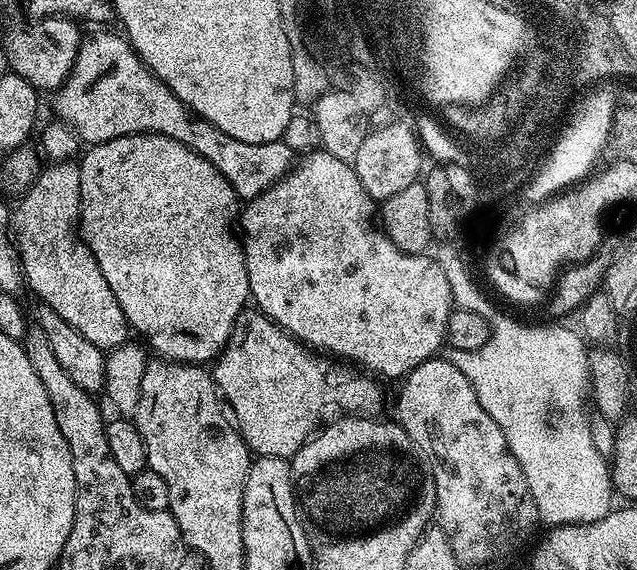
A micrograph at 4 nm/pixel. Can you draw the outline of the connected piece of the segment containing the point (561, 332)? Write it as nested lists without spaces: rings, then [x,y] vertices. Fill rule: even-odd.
[[[513,317],[507,321],[491,321],[491,332],[487,343],[483,343],[483,347],[479,347],[475,351],[449,349],[447,359],[452,365],[459,367],[459,371],[463,371],[463,375],[467,375],[467,379],[471,383],[483,411],[487,411],[487,415],[491,415],[491,419],[495,419],[495,423],[499,423],[499,431],[503,431],[503,439],[507,439],[507,447],[511,451],[511,455],[515,455],[515,459],[527,479],[527,487],[531,487],[531,495],[535,499],[538,518],[544,524],[546,521],[546,526],[549,527],[554,525],[586,525],[592,521],[603,519],[614,508],[613,497],[615,498],[615,490],[611,476],[611,465],[607,458],[601,455],[598,448],[594,446],[589,425],[591,417],[589,413],[585,414],[585,399],[587,403],[587,398],[591,393],[589,353],[587,352],[586,342],[576,328],[568,329],[567,326],[563,325],[565,323],[549,324],[553,325],[524,325],[519,319]]]

